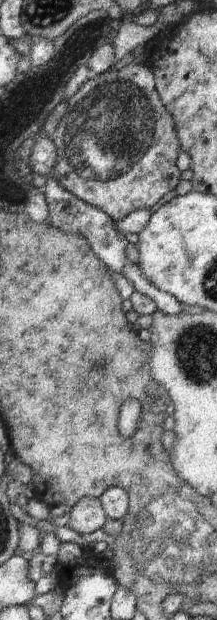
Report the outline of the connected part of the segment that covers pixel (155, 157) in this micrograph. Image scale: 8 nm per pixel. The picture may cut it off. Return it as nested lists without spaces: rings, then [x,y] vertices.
[[[134,59],[120,70],[113,68],[90,78],[67,101],[68,108],[51,141],[58,153],[54,177],[68,192],[117,222],[139,208],[152,210],[160,198],[176,188],[181,180],[176,166],[181,146],[174,119],[161,101],[149,68]]]

